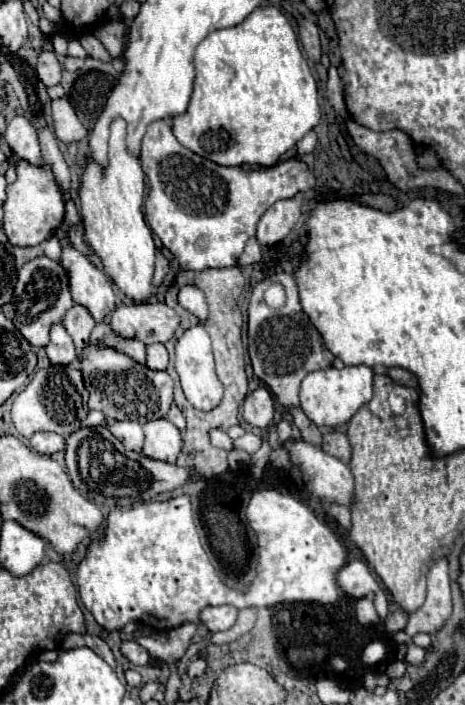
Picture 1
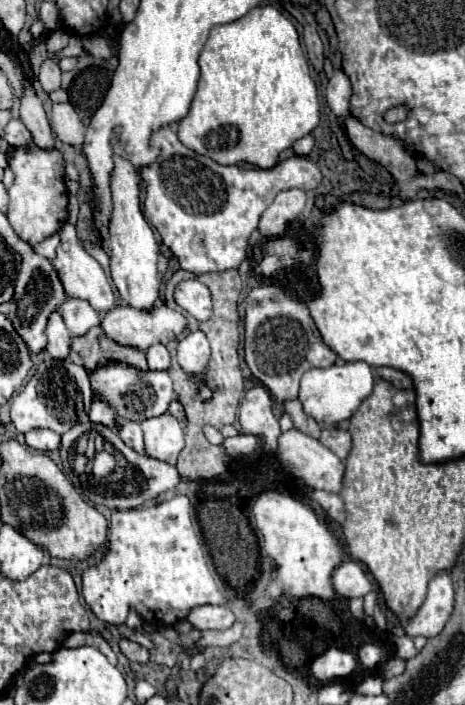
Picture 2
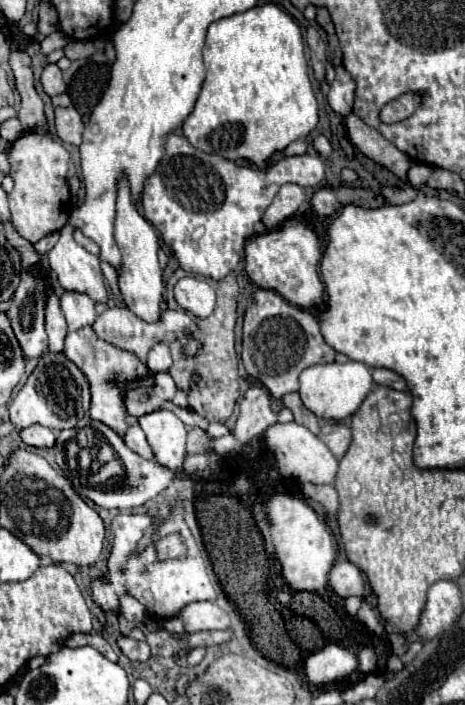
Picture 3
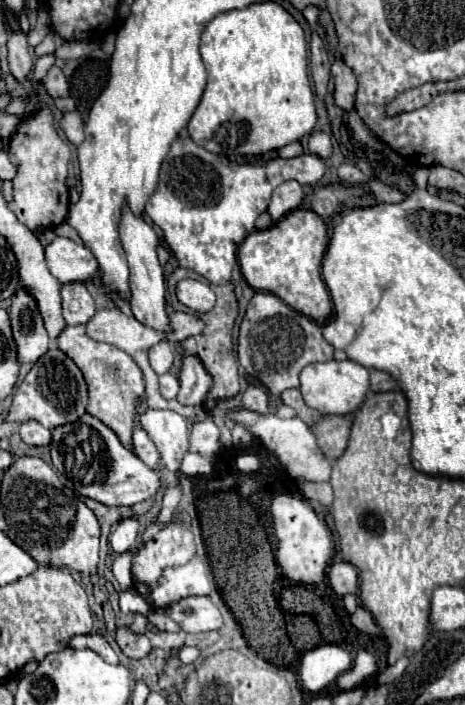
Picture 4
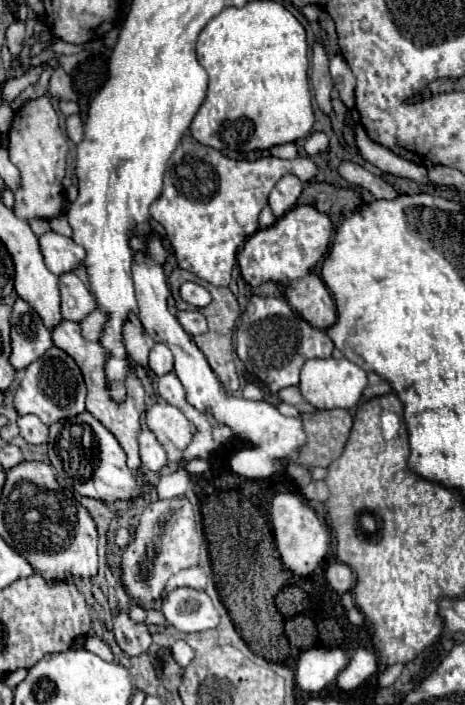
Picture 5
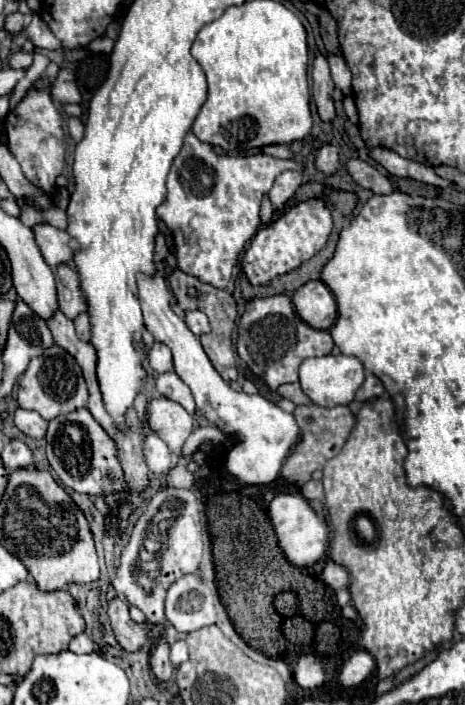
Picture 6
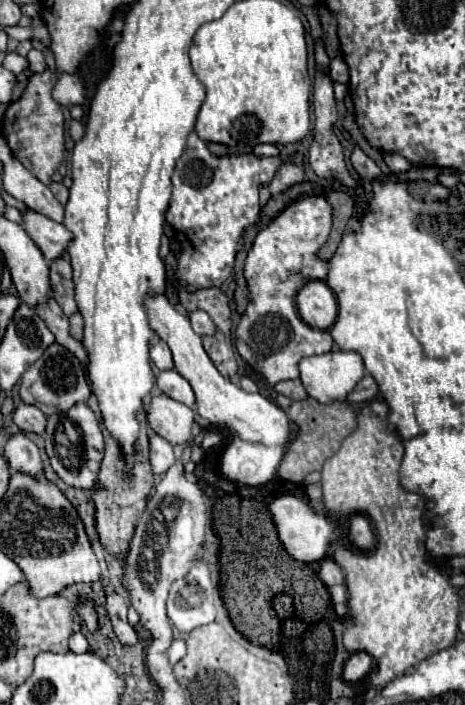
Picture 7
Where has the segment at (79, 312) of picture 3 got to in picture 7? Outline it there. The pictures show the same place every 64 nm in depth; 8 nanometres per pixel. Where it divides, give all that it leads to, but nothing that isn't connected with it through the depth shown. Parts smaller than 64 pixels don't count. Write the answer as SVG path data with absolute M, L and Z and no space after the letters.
M58 258L50 264L50 280L52 280L52 294L54 300L60 304L66 316L78 312L78 304L74 300L74 282L72 282L72 266L68 258Z

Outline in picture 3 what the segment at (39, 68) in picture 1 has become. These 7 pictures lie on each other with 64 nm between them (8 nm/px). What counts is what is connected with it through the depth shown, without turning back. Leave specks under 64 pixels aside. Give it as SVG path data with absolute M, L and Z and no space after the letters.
M56 64L44 66L44 70L42 70L42 88L48 96L54 96L54 94L60 94L60 92L66 90L66 86L62 82L62 72Z

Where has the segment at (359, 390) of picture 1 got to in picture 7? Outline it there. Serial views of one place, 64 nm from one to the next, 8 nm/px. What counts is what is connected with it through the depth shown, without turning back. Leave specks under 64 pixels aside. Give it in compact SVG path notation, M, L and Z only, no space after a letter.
M326 352L300 360L300 380L310 398L320 404L346 400L364 376L364 362L356 352Z

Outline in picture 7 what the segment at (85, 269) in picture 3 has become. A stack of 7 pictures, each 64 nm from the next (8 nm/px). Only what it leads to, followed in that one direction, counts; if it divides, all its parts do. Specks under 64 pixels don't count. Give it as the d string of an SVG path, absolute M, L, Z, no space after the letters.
M28 210L22 216L22 220L24 220L26 232L36 242L36 246L42 250L42 254L48 262L58 260L66 252L68 244L72 242L72 232L66 230L64 224L52 222L50 218L46 218L38 212Z

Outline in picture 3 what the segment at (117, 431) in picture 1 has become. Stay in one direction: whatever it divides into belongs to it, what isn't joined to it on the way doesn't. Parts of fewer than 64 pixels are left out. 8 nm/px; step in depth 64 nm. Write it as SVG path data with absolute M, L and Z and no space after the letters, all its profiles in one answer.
M130 422L130 424L128 424L128 432L124 434L124 442L126 442L126 446L128 446L130 450L134 450L136 454L140 454L140 456L152 460L152 450L150 450L150 446L148 446L148 442L146 442L146 436L144 436L142 428L138 426L138 422Z

